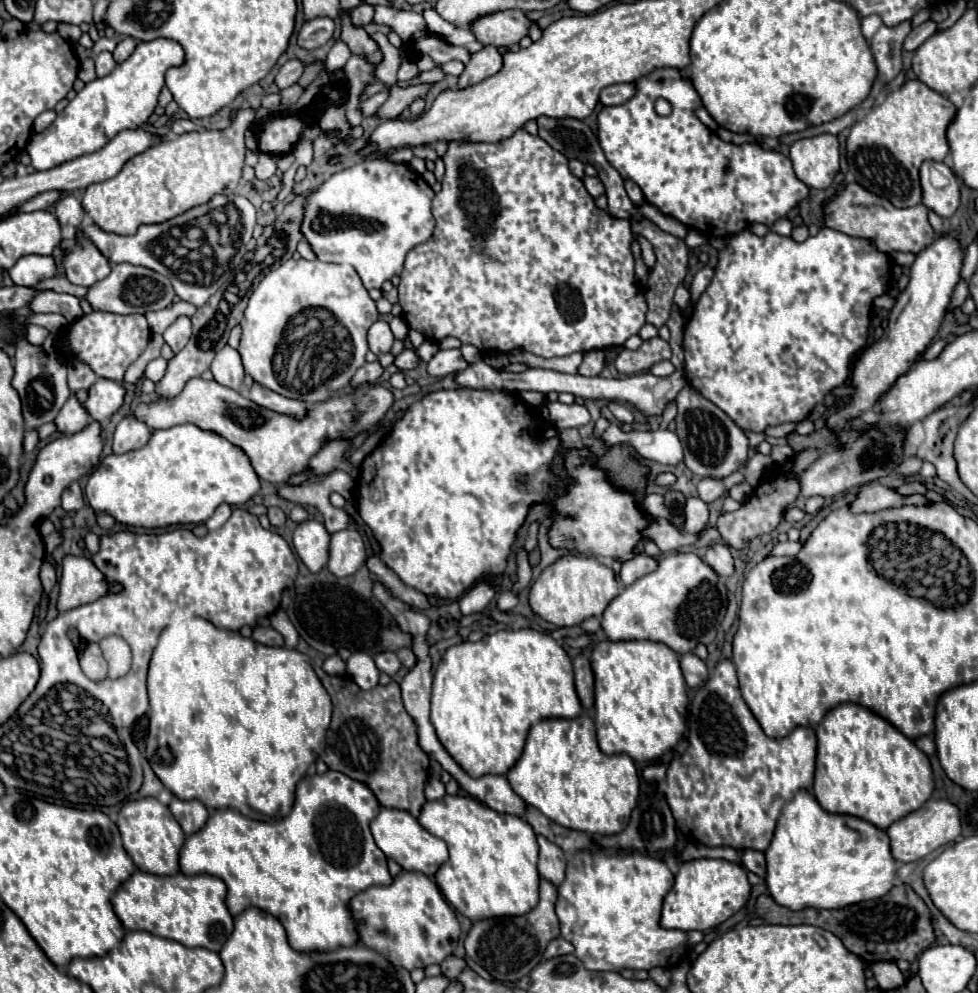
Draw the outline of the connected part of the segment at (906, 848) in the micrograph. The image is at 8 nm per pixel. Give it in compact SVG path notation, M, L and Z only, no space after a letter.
M929 799L921 809L913 811L907 817L899 819L897 823L893 823L887 829L887 833L891 837L891 853L893 853L893 857L899 863L917 861L921 857L933 853L941 845L947 845L947 843L955 841L961 835L961 815L959 815L959 807L953 805L947 799Z

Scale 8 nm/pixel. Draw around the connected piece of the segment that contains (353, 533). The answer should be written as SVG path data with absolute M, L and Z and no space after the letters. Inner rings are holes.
M341 529L331 537L329 571L337 577L353 575L365 563L365 543L357 529Z

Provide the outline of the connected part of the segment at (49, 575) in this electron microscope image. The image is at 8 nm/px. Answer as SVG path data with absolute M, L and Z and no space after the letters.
M45 559L43 565L41 565L41 583L43 583L43 589L49 593L53 589L53 585L55 585L55 581L57 581L55 567L53 567L53 563L49 559Z

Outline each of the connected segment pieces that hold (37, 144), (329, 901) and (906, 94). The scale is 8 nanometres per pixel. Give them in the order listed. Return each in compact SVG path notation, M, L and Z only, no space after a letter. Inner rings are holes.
M171 39L141 43L125 63L115 67L111 75L87 83L63 109L65 117L59 113L49 129L31 135L27 153L31 155L31 165L35 171L45 171L85 153L99 151L119 131L137 129L143 125L157 107L159 91L165 85L165 71L173 65L181 65L183 55L181 45Z
M331 769L323 775L307 775L297 785L297 799L293 811L277 823L253 821L233 809L221 809L211 813L207 825L187 837L181 849L181 873L209 873L221 877L229 889L227 907L231 915L237 917L247 907L259 907L263 911L269 911L283 923L289 945L295 951L311 953L349 947L359 941L359 921L353 919L351 909L347 907L351 897L371 885L389 885L393 881L387 869L387 857L375 845L369 831L369 823L377 817L379 811L381 805L373 791L365 787L365 783L357 783L355 779L349 779L347 775Z
M907 81L899 91L873 107L847 137L849 175L867 191L885 197L895 207L913 207L921 203L919 167L923 161L943 161L949 153L947 127L955 119L955 105L921 81Z

